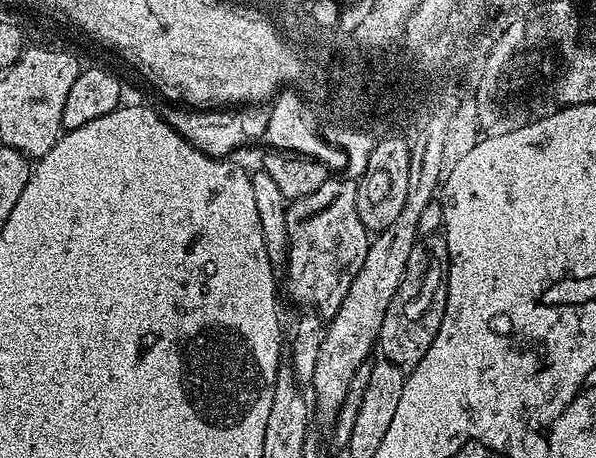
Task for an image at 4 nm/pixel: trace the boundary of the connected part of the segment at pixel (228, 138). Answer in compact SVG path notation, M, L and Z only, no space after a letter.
M268 102L235 108L170 108L164 114L166 124L172 126L194 149L214 159L229 157L238 149L241 151L253 146L266 148L266 124L270 124L270 116L274 116L274 106Z

